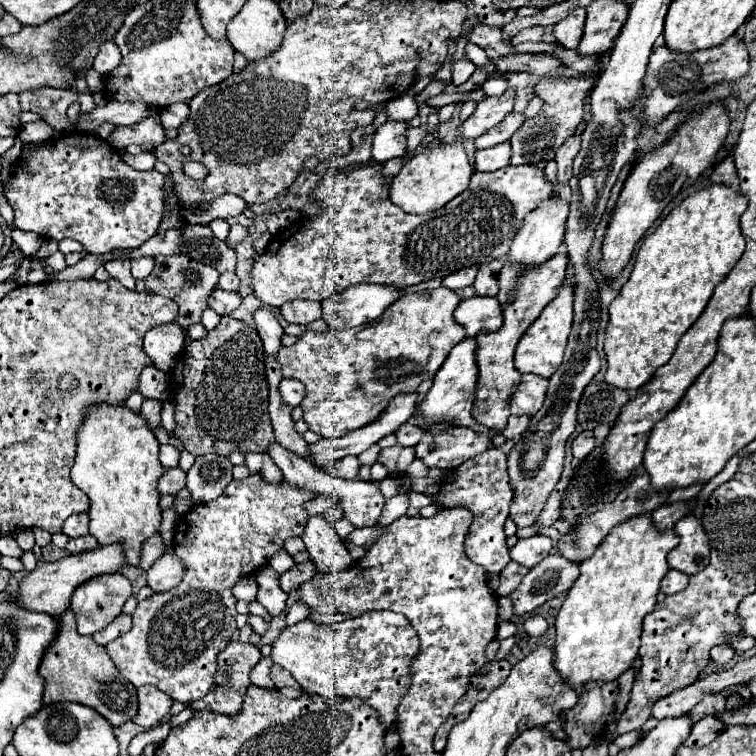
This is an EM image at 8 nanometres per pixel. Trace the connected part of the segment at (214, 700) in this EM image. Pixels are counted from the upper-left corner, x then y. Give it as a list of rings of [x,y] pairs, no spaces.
[[[238,641],[228,643],[228,647],[218,657],[218,681],[214,683],[212,691],[206,697],[190,703],[190,707],[194,711],[208,709],[212,713],[222,713],[222,715],[234,715],[234,713],[238,713],[240,705],[242,705],[242,697],[244,697],[244,693],[246,693],[246,689],[250,685],[250,679],[248,679],[250,677],[250,669],[258,661],[260,661],[260,649],[258,647],[254,647],[250,643],[238,643]]]

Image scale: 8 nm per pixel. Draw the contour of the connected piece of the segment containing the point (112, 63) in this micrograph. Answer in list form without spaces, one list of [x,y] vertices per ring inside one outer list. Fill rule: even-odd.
[[[104,41],[94,59],[94,69],[102,75],[108,75],[120,63],[120,49],[112,41]]]

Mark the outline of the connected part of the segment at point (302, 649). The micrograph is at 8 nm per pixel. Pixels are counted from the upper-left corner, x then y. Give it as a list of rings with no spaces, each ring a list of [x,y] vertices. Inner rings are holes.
[[[370,611],[356,619],[348,619],[334,625],[314,623],[310,619],[286,627],[282,635],[272,643],[272,661],[292,673],[300,687],[308,693],[318,693],[322,697],[360,697],[368,701],[380,713],[380,721],[386,727],[386,747],[392,751],[400,745],[398,729],[388,729],[396,721],[396,709],[400,699],[410,687],[412,659],[420,651],[420,639],[414,627],[400,613],[394,611]]]

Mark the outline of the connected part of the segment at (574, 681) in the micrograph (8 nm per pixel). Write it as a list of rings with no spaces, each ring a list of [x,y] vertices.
[[[636,515],[612,529],[592,557],[580,563],[580,577],[568,591],[568,597],[556,617],[556,647],[554,647],[554,667],[564,677],[564,681],[580,689],[590,681],[612,681],[618,679],[638,655],[642,621],[654,611],[656,595],[660,593],[660,581],[668,573],[666,555],[680,543],[674,529],[658,531],[654,527],[652,515]]]

